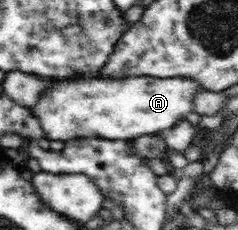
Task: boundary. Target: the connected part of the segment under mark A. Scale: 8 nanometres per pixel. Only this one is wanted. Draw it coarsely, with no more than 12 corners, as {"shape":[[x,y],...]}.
{"shape":[[193,76],[56,82],[44,137],[131,141],[172,128]]}

